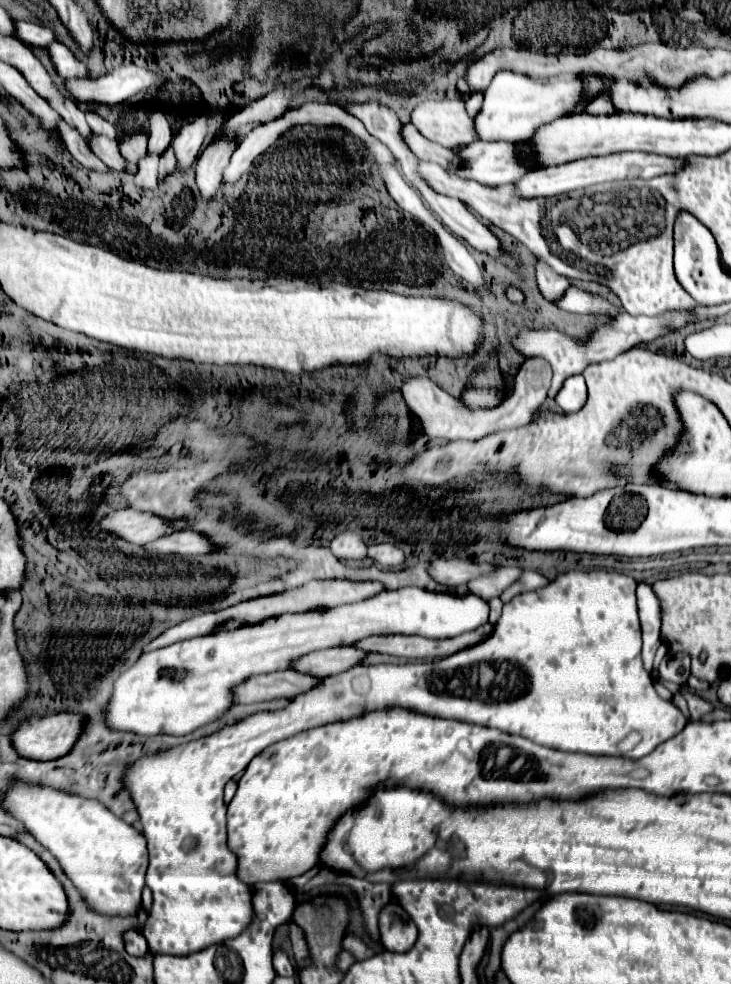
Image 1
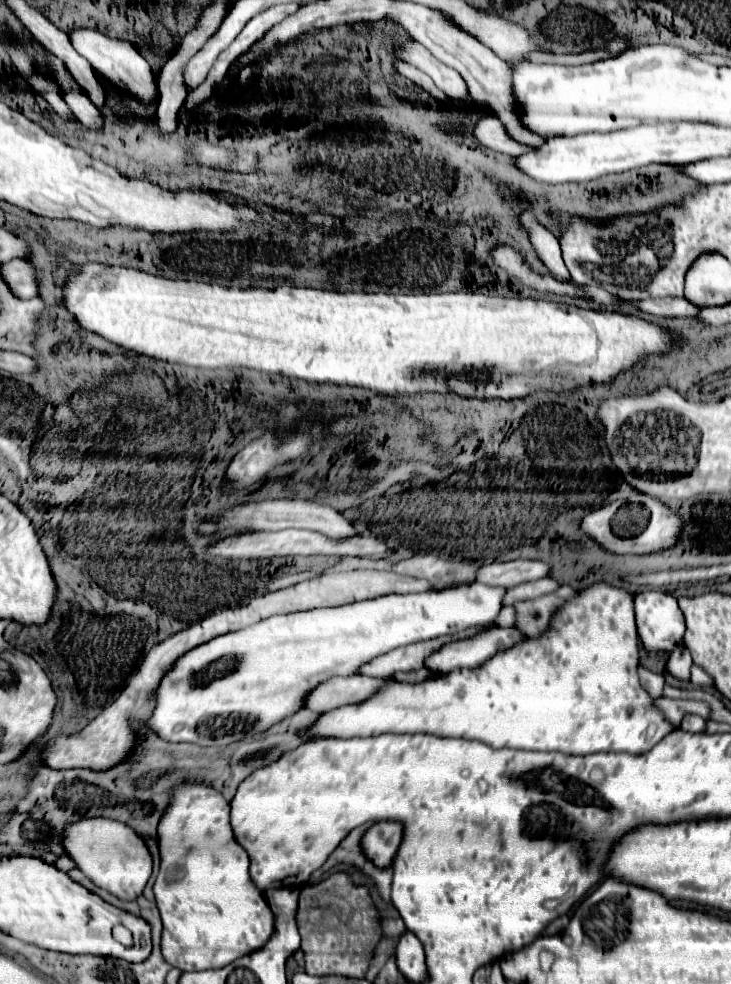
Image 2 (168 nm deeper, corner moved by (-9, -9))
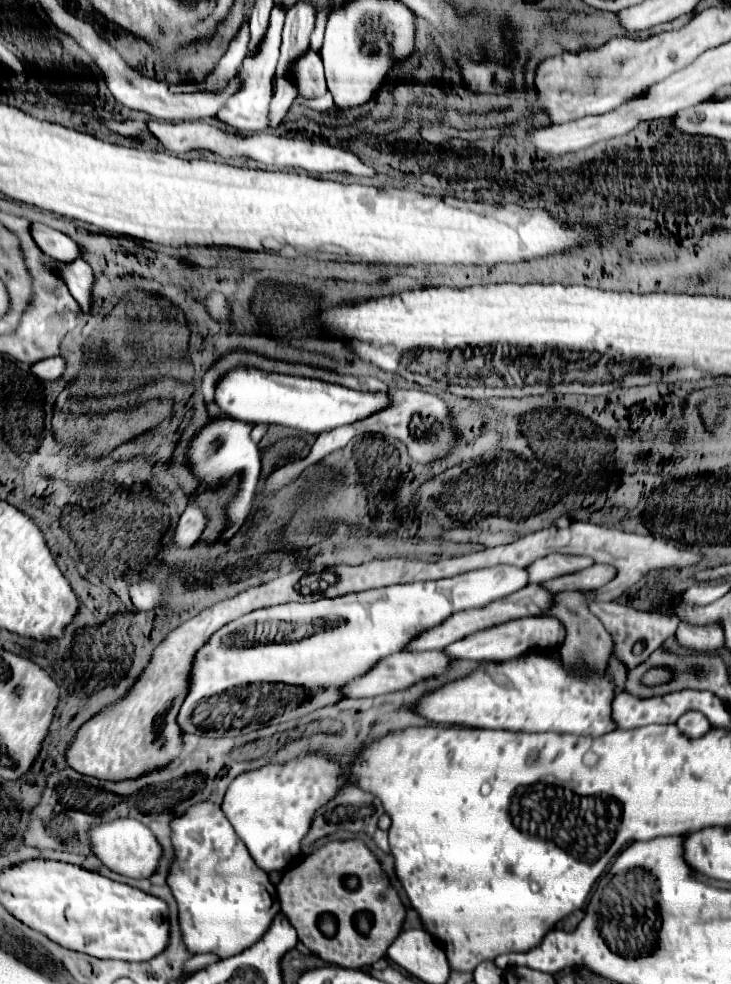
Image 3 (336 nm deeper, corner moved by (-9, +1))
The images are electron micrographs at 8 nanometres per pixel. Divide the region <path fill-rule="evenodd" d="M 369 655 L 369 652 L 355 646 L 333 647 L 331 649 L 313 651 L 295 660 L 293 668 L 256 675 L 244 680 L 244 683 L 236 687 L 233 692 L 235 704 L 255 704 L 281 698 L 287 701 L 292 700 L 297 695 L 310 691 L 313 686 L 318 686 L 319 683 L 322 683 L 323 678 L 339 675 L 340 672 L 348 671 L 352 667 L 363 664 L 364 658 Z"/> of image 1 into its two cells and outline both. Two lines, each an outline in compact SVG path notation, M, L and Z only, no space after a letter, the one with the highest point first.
M355 646L333 647L299 657L293 663L293 670L315 678L331 677L363 664L364 658L369 655L369 652Z
M293 668L256 675L235 688L234 701L235 704L255 704L281 698L289 701L310 691L313 686L318 686L322 680Z

